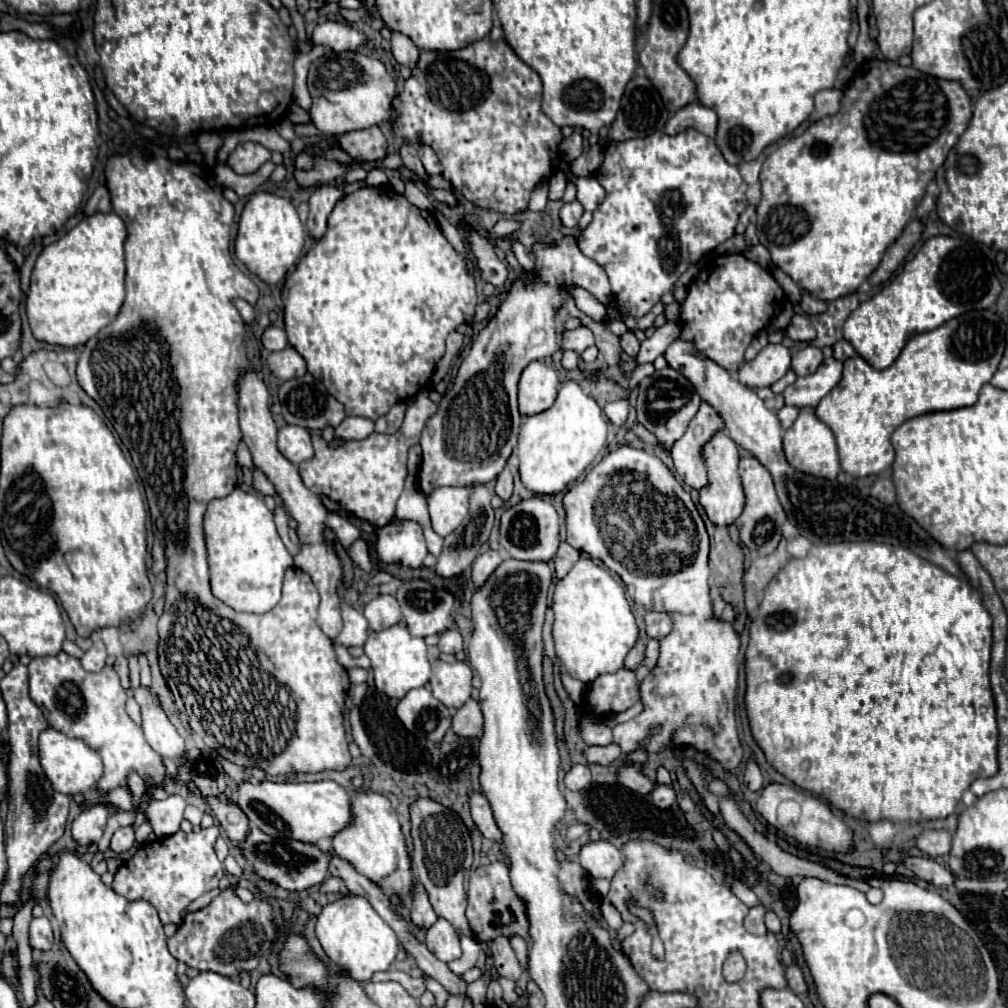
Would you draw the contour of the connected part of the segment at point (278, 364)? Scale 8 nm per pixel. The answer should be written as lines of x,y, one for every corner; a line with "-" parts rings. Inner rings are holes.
286,346
284,350
272,352
268,356
268,368
280,380
300,378
300,376
306,374
306,362
292,346

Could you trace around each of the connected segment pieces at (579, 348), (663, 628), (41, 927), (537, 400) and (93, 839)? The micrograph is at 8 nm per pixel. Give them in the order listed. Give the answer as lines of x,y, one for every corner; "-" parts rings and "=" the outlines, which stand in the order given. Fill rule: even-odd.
580,326
576,330
564,332
564,340
562,340
564,350
574,350
574,352
582,354
592,344
594,344
594,336
592,336
592,332
586,326
=
646,612
644,620
646,620
646,632
648,632
650,638
660,640
660,638
668,636
672,632
672,628
674,628
672,618
668,614
664,614
664,612
=
42,916
42,918
32,918
30,922
30,946
34,950
50,950
54,944
54,934
52,934
52,922
=
544,360
530,362
524,368
520,386
518,386
520,414
532,416
548,410
556,400
558,386
560,386
558,374
548,362
=
98,804
92,810
80,812
80,816
72,822
72,838
80,846
96,844
106,828
106,822
110,818
110,806
108,804

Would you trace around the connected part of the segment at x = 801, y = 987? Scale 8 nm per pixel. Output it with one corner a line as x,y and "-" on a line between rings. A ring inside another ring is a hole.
798,966
786,968
786,978
788,978
788,986
792,988
794,994
804,994
808,990
806,980
804,980
804,974
802,974
802,970

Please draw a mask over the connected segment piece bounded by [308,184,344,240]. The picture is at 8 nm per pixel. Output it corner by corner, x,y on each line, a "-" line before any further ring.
316,186
308,204
310,204
310,216
308,216
308,232
314,240
324,236
326,230
326,220
332,212
332,208
336,206
336,202
344,196
344,192
340,192
336,186

